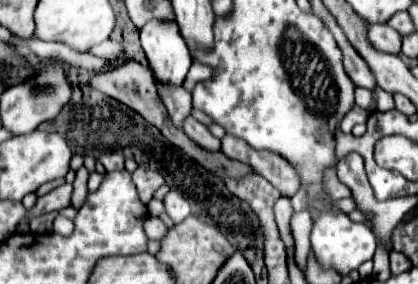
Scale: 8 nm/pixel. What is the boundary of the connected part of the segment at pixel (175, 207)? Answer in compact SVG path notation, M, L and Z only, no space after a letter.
M169 191L163 201L165 201L167 215L173 219L173 223L179 223L187 219L187 215L191 215L191 205L181 191Z

